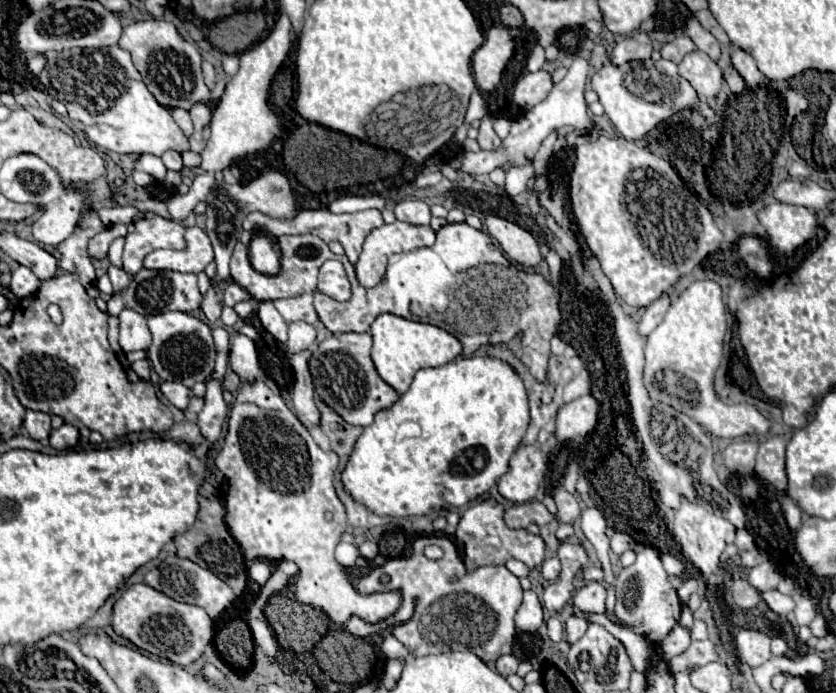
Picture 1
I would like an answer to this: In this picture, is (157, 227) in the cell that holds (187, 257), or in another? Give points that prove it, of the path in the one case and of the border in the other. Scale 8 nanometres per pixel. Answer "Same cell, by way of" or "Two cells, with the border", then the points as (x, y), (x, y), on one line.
Two cells, with the border (143, 267), (143, 261), (145, 260), (145, 257), (154, 250), (182, 250), (182, 248), (185, 248), (185, 227)

